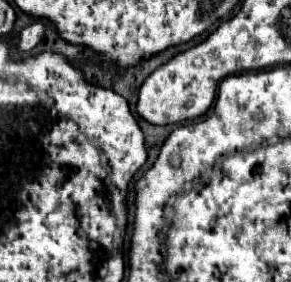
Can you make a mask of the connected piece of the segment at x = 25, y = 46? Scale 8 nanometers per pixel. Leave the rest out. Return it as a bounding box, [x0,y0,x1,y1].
[18,22,44,52]

